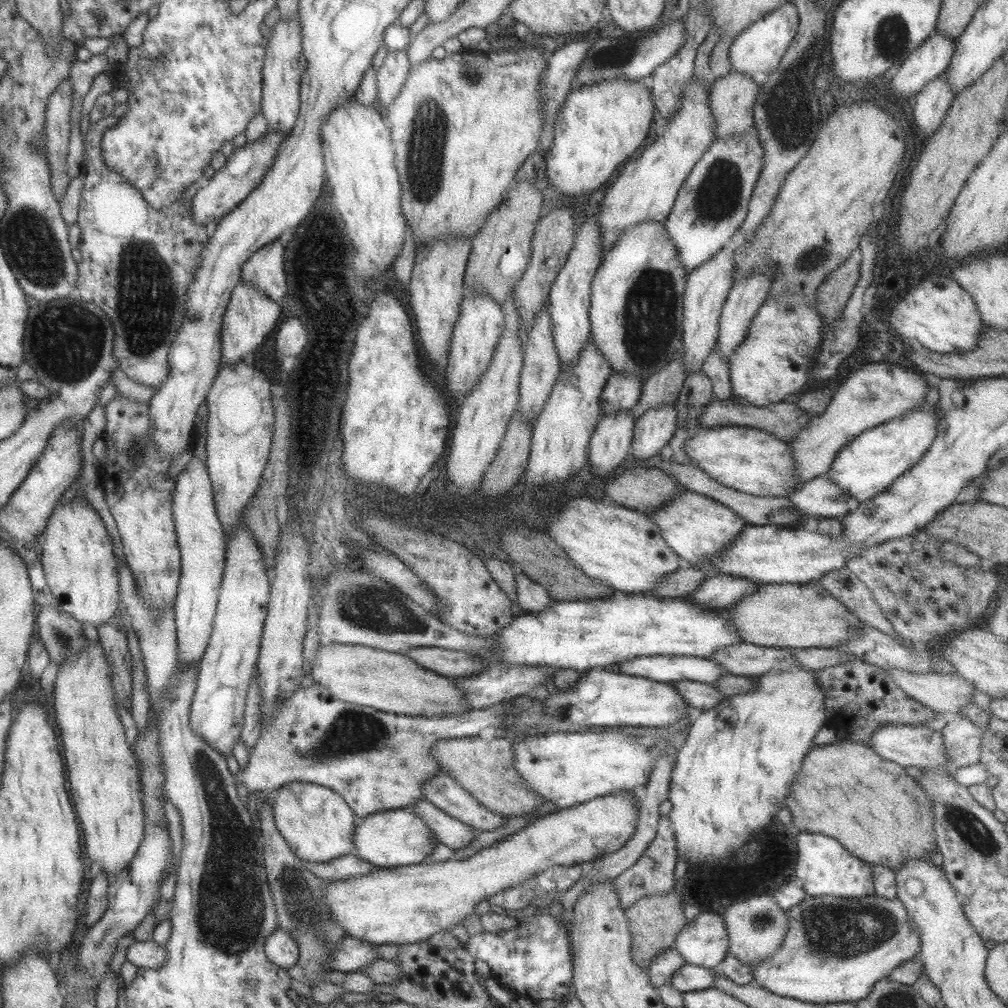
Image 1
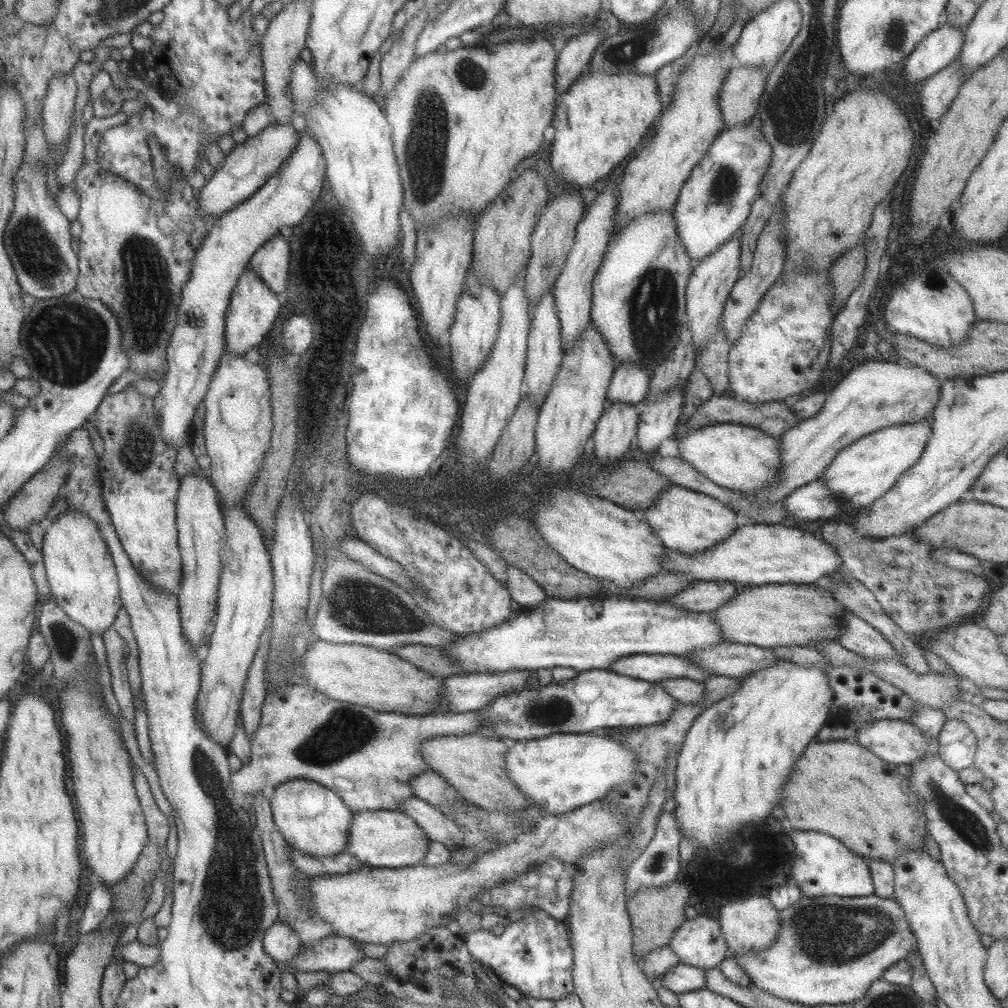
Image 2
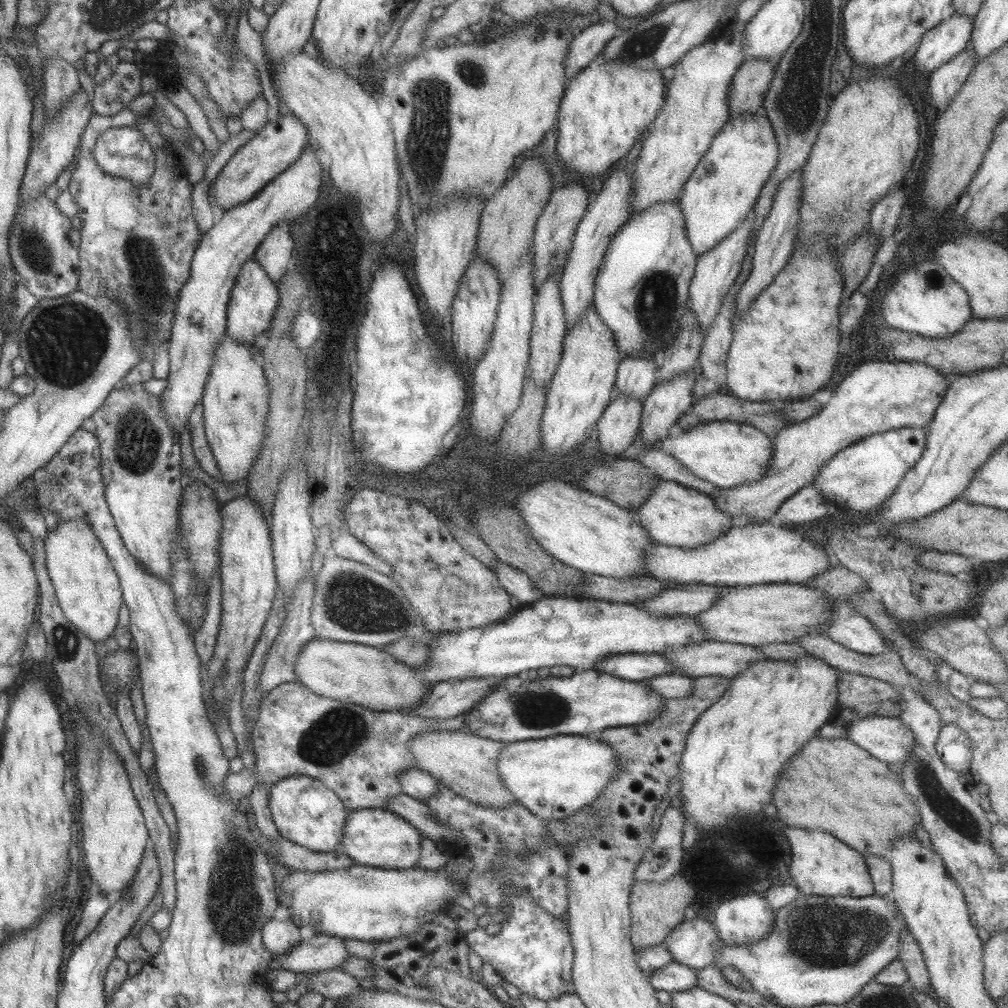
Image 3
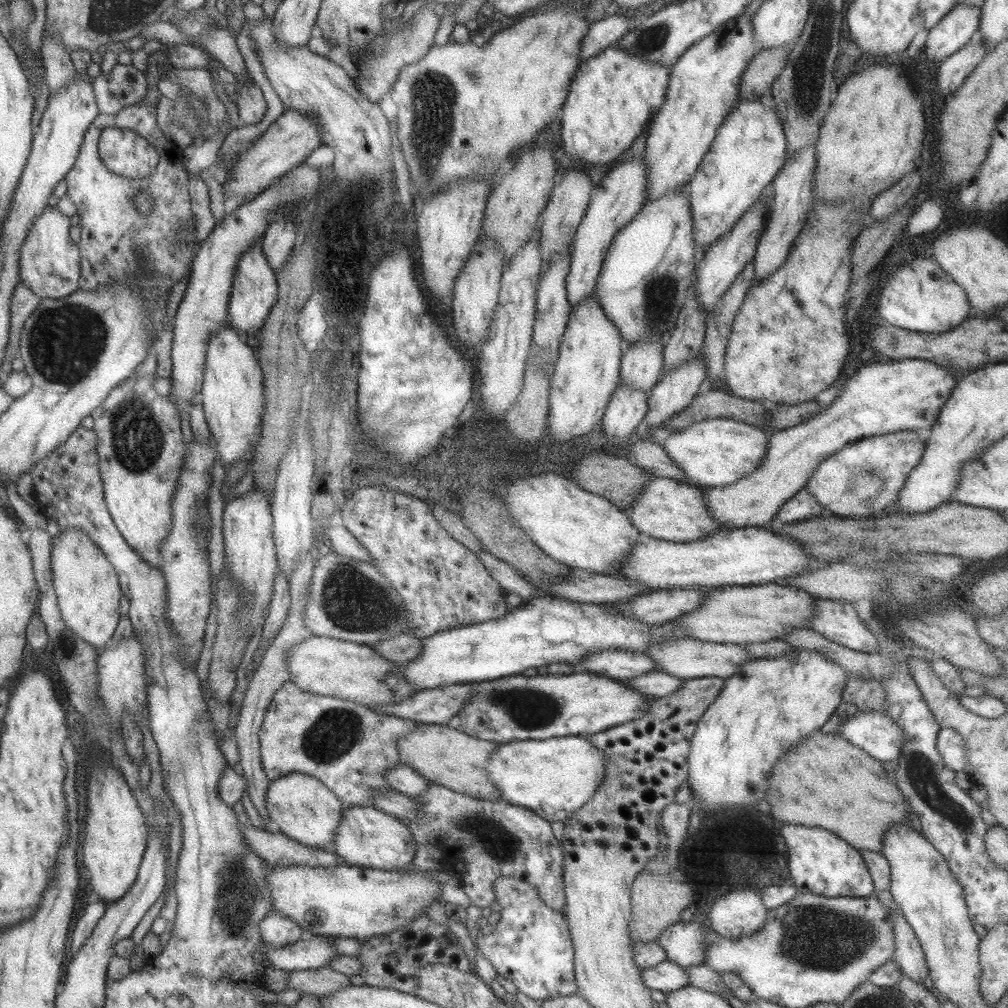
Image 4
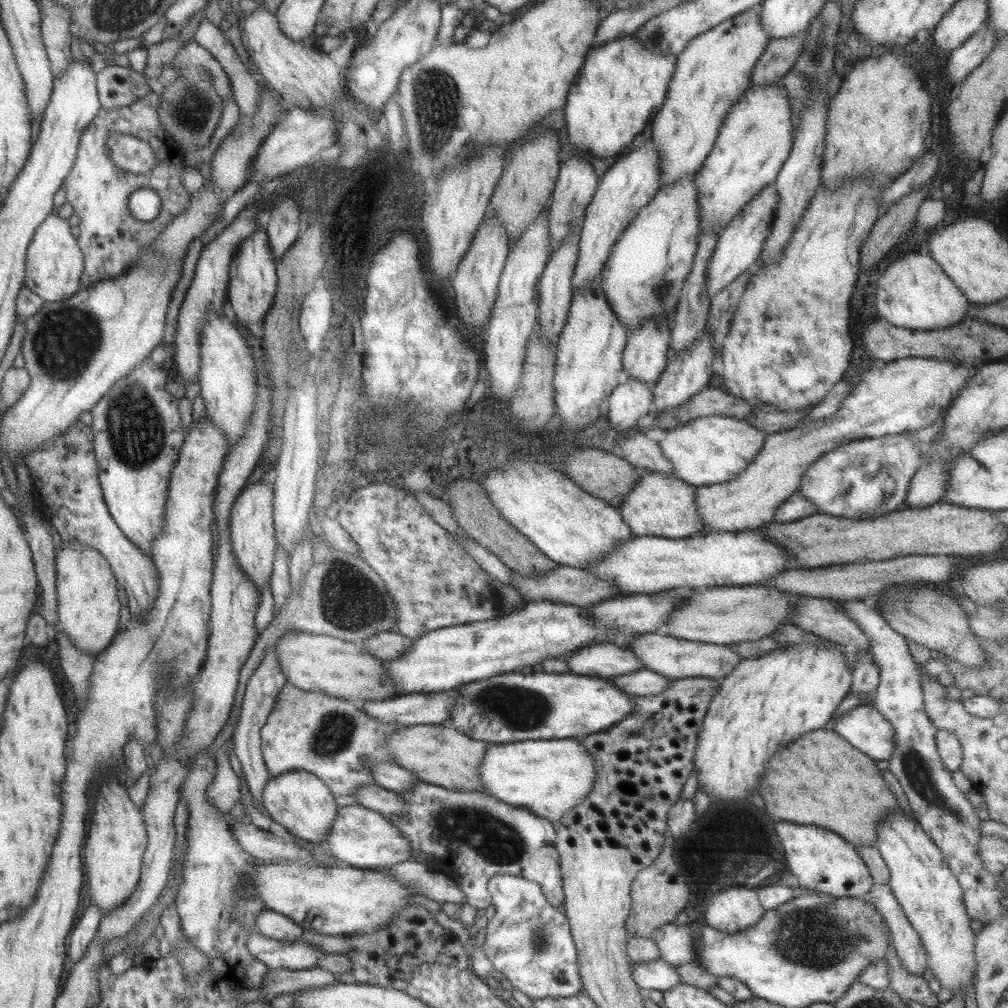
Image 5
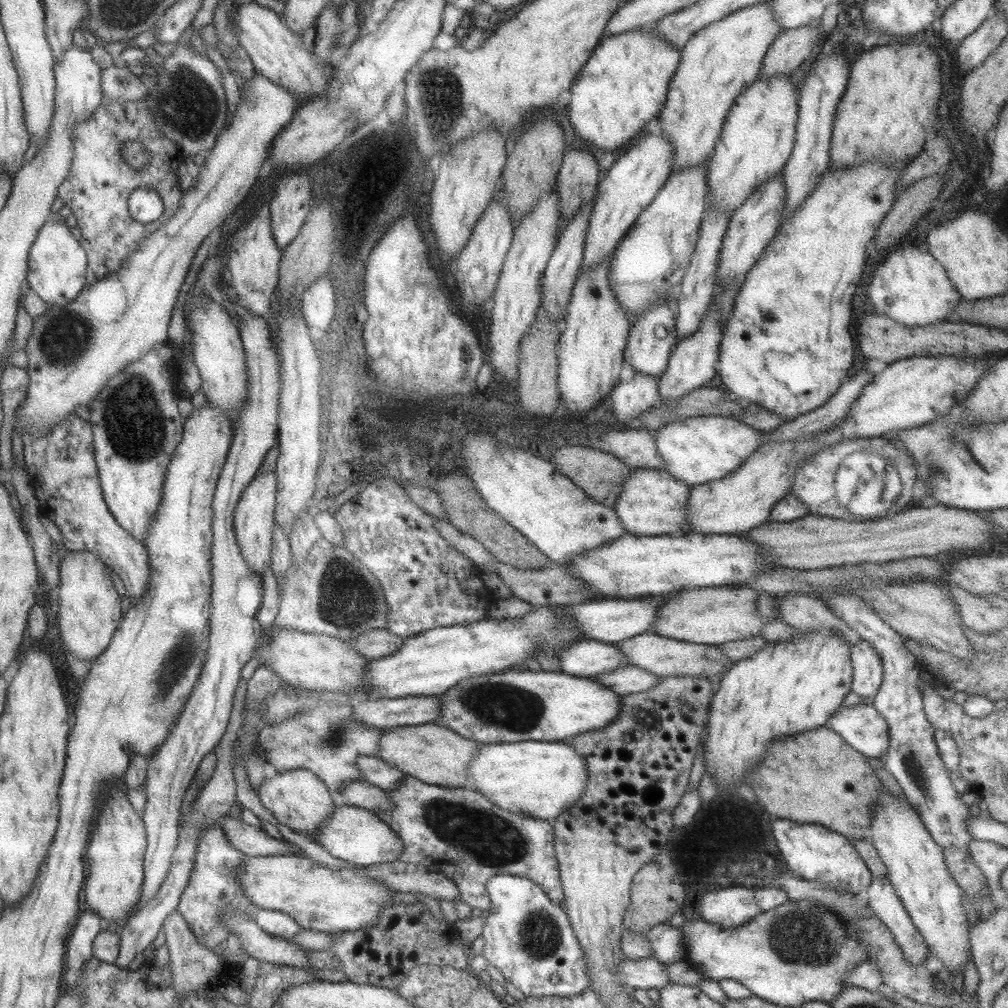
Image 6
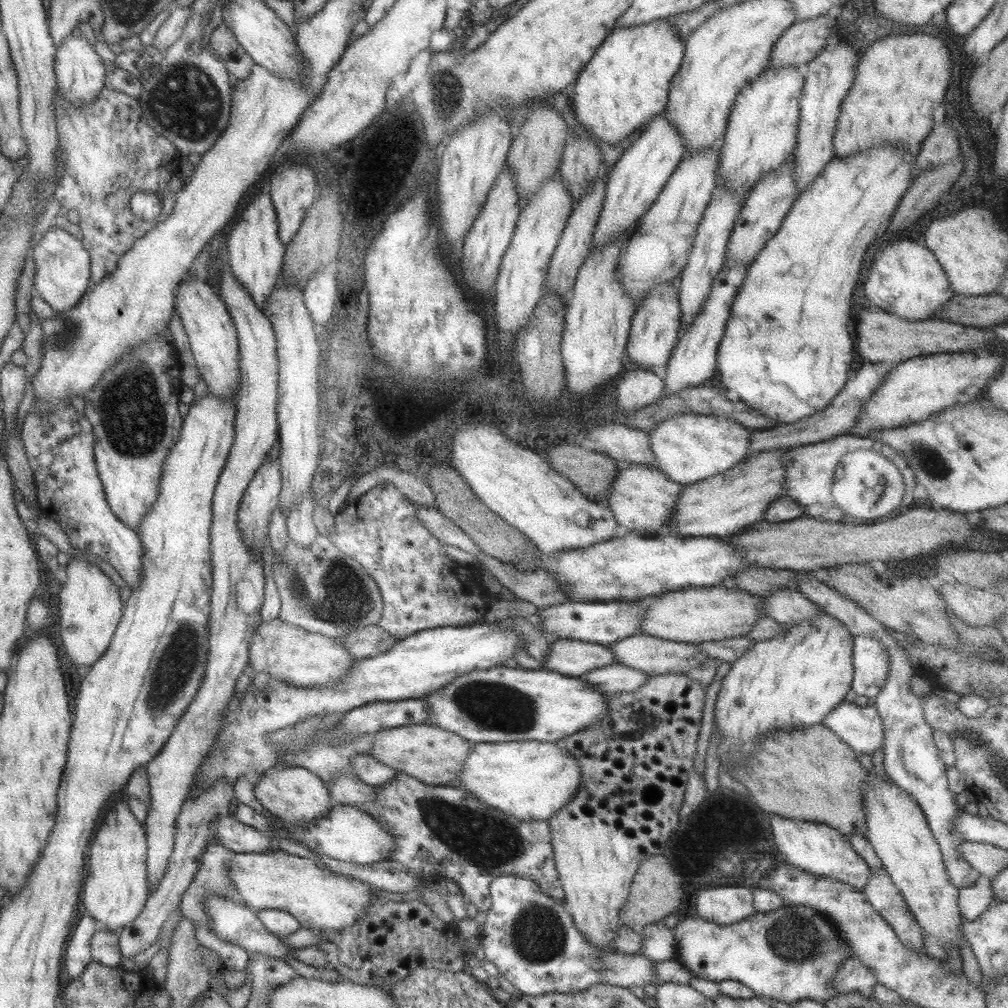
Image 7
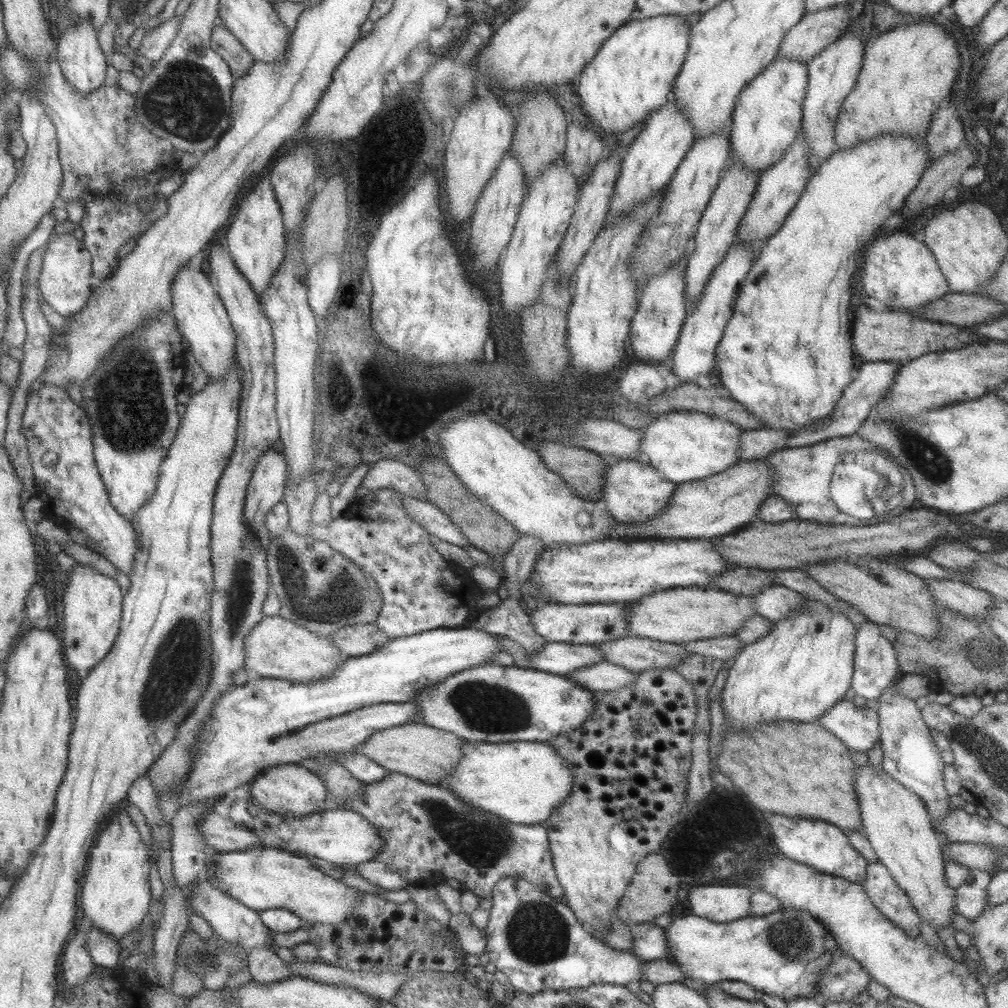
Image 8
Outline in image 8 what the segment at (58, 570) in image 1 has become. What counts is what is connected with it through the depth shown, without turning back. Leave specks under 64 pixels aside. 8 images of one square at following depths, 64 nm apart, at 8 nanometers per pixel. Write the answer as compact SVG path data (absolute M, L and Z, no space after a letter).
M77 563L63 593L63 654L68 664L80 675L95 666L109 652L122 615L121 590L115 579L101 575L89 565Z

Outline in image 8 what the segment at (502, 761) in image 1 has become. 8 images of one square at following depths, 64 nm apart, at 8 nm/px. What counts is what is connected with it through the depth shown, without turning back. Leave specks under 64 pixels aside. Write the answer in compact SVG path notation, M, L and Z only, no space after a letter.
M406 723L388 727L371 734L363 742L363 755L385 768L389 773L395 772L409 776L429 785L438 785L453 773L461 760L463 740L449 732L436 730L425 724Z

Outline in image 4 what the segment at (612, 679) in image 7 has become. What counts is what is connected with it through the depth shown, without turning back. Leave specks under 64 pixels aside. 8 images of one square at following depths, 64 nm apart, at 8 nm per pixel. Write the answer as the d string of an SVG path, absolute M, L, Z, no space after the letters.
M650 670L641 676L637 676L637 678L630 678L622 682L627 683L630 687L636 688L643 694L661 698L662 696L669 696L677 692L684 679L677 678L663 671Z

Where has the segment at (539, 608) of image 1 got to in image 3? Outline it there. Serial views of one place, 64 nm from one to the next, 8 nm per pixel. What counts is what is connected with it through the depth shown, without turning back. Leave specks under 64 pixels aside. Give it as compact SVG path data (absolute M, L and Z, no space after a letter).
M498 560L491 570L496 574L496 579L505 589L505 592L510 597L515 598L521 606L534 603L544 596L524 572L518 568L513 568L509 563Z

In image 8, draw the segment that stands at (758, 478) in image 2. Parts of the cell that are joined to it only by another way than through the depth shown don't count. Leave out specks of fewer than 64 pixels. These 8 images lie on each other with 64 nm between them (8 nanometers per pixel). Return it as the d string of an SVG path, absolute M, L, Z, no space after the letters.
M693 410L666 412L641 429L643 438L640 442L640 454L644 461L651 465L665 480L677 485L681 482L699 480L723 472L726 468L733 466L738 461L742 431L736 424L723 417L719 418L703 412Z

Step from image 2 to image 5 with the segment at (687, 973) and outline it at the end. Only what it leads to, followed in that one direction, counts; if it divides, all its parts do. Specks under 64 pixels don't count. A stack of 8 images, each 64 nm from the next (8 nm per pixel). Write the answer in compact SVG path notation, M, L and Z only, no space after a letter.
M652 960L641 964L632 963L632 979L645 992L659 990L664 992L680 983L677 969L666 960Z

